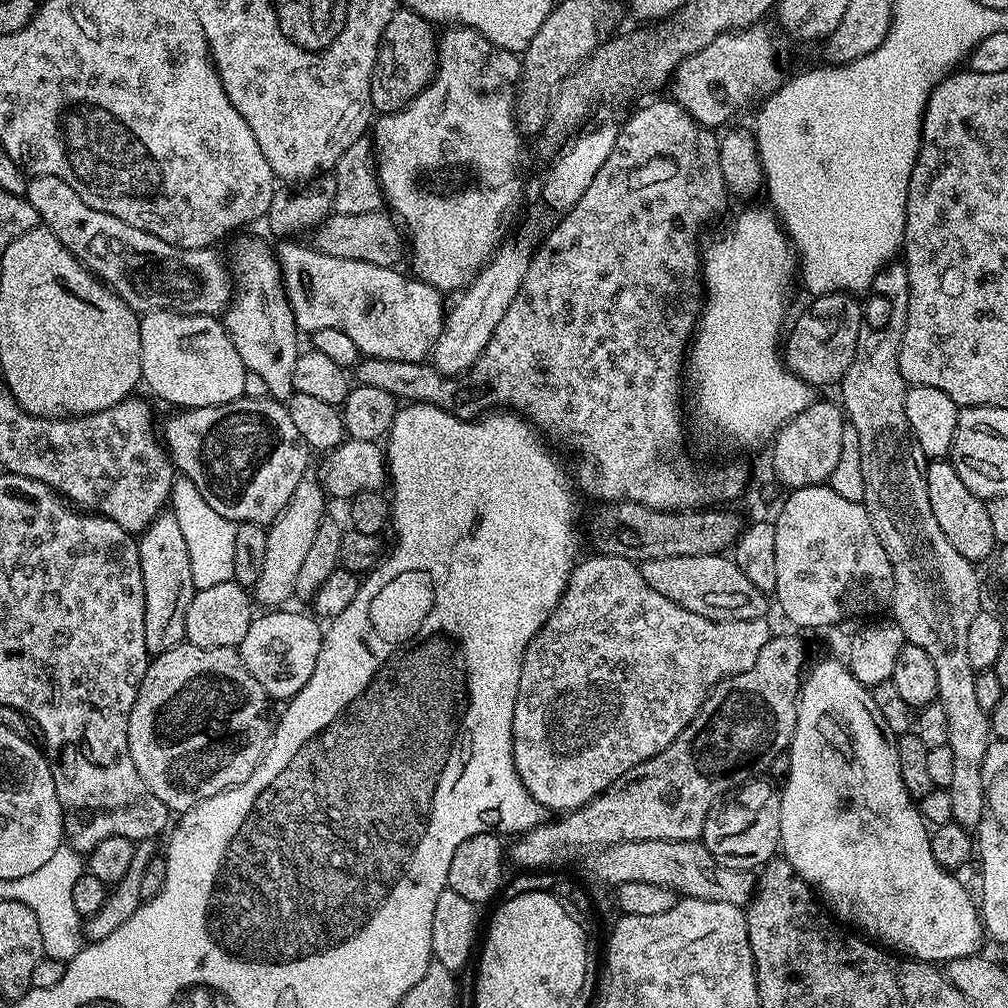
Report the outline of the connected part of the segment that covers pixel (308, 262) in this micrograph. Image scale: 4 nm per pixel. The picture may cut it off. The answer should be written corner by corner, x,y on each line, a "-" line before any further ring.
284,242
281,244
284,244
280,248
278,248
278,263
280,266
280,271
284,278
284,290
288,293
288,301
290,302
290,306
292,307
292,313
294,314
294,318
296,319
296,326
297,329
301,333
304,334
311,334
313,332
317,332
318,330
326,330
329,328
330,330
342,330
342,334
347,334
348,337
354,342
354,346
358,346
358,350
361,354
363,354
365,357
373,356
374,358
382,358
383,360
397,360
398,362
420,362
425,359
431,353
432,346
435,344
437,338
440,337
440,332
444,328
444,319
446,317
446,303
444,304
445,297
439,292
438,289
436,289
434,286
430,286
426,281
421,280
419,278
413,278
411,275
403,276
402,273
398,272
395,267
386,267
383,268
382,266
378,265
371,265
370,262
364,262
364,261
348,261
346,258
338,258
338,257
332,257
328,256
326,253
317,250
315,247
310,246
310,248
303,248
300,244
286,244
290,242

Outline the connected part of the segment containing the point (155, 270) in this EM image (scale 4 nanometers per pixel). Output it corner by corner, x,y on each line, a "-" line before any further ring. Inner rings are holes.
34,176
28,181
30,206
38,210
41,225
49,228
74,253
92,275
104,281
133,312
173,311
181,316
215,316
229,307
234,296
234,280
230,268
220,261
212,248
179,248
162,242
146,230
138,230
114,214
94,210
53,176

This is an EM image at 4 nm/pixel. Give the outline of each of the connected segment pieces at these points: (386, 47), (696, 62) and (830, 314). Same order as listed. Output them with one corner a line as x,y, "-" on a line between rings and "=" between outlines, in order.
403,6
397,7
390,22
386,22
370,82
370,98
377,113
397,112
406,107
432,81
438,55
438,32
435,30
433,21
424,20
417,12
=
757,22
748,28
738,28
731,32
718,34
714,42
710,42
702,50
690,54
679,65
670,81
671,99
679,103
702,127
719,129
724,116
732,112
732,108
740,108
751,102
755,96
767,97
784,85
788,68
788,44
785,33
775,23
=
826,292
815,297
816,300
796,320
786,336
782,348
784,363
798,378
810,386
832,384
843,380
850,362
854,362
854,350
858,346
860,325
864,323
865,313
860,313
860,304
855,295
847,292

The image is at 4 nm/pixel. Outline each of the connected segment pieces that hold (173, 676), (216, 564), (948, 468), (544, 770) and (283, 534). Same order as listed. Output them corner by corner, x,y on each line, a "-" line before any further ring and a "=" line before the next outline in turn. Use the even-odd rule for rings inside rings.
181,642
177,648
171,648
159,653
149,663
144,675
144,681
138,690
136,701
130,710
130,718
128,719
128,749
130,750
130,758
134,758
134,766
142,778
142,782
146,782
150,794
154,794
154,798
158,798
158,802
162,802
173,813
183,814
195,808
196,805
206,798
214,798
219,792
224,792
227,788
236,788
242,782
246,782
246,778
250,778
250,774
260,765
260,759
264,757
264,753
270,747
274,724
271,719
268,721
268,704
270,705
268,692
262,690
258,678
254,678
254,674
250,674
250,670
246,670
246,666
242,662
237,649
199,648
187,642
=
183,478
174,484
174,495
170,500
170,511
178,518
178,527
186,538
186,550
190,550
190,570
194,586
218,586
218,582
232,579
234,574
234,530
236,525
231,520
222,518
198,494
198,486
=
936,458
924,469
926,478
926,498
930,498
930,510
934,510
934,519
942,534
962,554
962,558
973,562
981,562
997,551
998,545
994,538
994,529
990,527
988,505
979,496
973,494
970,486
958,478
958,470
954,470
951,459
=
592,554
589,560
581,559
568,579
568,586
558,606
544,624
543,630
530,642
522,662
522,674
512,719
512,753
514,766
528,793
538,801
541,808
553,808
558,812
556,814
567,814
572,809
580,808
596,799
634,766
666,750
666,746
670,746
670,742
674,742
674,738
678,738
678,734
682,734
682,730
696,717
704,699
712,693
714,685
721,684
726,678
742,674
750,670
750,666
754,666
762,646
766,646
766,642
774,635
774,629
768,623
767,619
734,622
702,618
702,614
694,614
670,602
670,598
662,598
658,590
650,590
650,586
646,586
646,578
642,578
639,567
633,561
599,554
=
306,478
298,482
290,502
277,520
267,525
266,559
262,562
262,574
254,589
254,596
264,606
284,606
288,599
293,599
298,582
298,570
310,546
314,543
314,534
318,534
318,526
326,518
324,512
326,493
319,479

